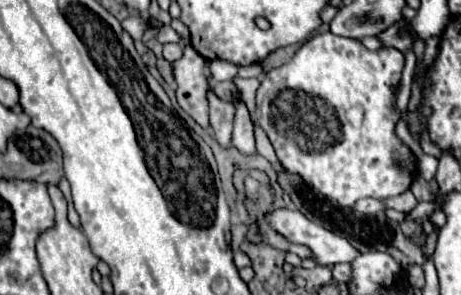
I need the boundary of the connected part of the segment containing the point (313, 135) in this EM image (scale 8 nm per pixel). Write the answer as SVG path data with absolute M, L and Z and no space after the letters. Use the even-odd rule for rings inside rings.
M330 31L328 33L318 33L314 35L308 43L304 43L300 47L300 51L284 65L272 69L266 73L260 89L258 89L258 95L256 95L256 117L258 117L258 123L260 127L264 129L264 133L268 135L280 163L290 171L290 173L296 173L303 181L306 181L308 187L314 187L318 193L322 193L325 199L337 208L354 208L356 201L362 199L362 197L374 197L374 199L388 199L388 197L396 197L400 193L404 193L410 185L412 185L412 179L416 175L416 155L414 151L396 135L396 123L402 119L406 121L414 141L422 141L424 135L426 135L426 119L432 115L432 109L426 107L426 105L418 105L416 111L404 111L400 113L400 109L396 107L396 87L398 87L398 81L400 81L400 75L402 75L402 69L404 69L404 55L402 51L394 49L394 47L384 47L384 49L378 49L378 51L368 51L360 41L356 39L350 39L350 37L338 37L338 35L332 35Z

